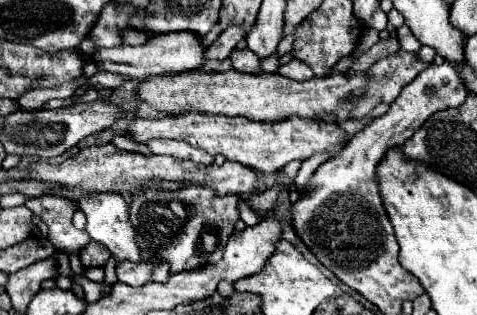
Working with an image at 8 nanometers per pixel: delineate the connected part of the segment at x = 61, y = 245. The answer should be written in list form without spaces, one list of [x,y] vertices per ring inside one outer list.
[[[45,196],[41,200],[29,200],[25,206],[47,224],[49,240],[57,250],[67,254],[79,254],[79,250],[83,250],[87,242],[91,242],[87,232],[79,232],[71,224],[75,204],[67,198]]]

